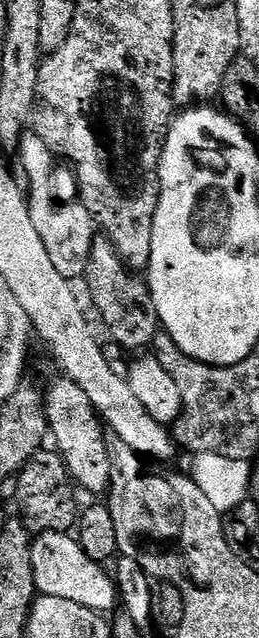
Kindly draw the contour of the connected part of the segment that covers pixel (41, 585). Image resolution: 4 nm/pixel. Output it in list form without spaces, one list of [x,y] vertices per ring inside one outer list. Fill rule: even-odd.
[[[46,531],[32,542],[32,573],[34,586],[41,594],[76,601],[96,613],[107,613],[119,602],[118,589],[111,572],[97,563],[81,548],[73,534]]]

